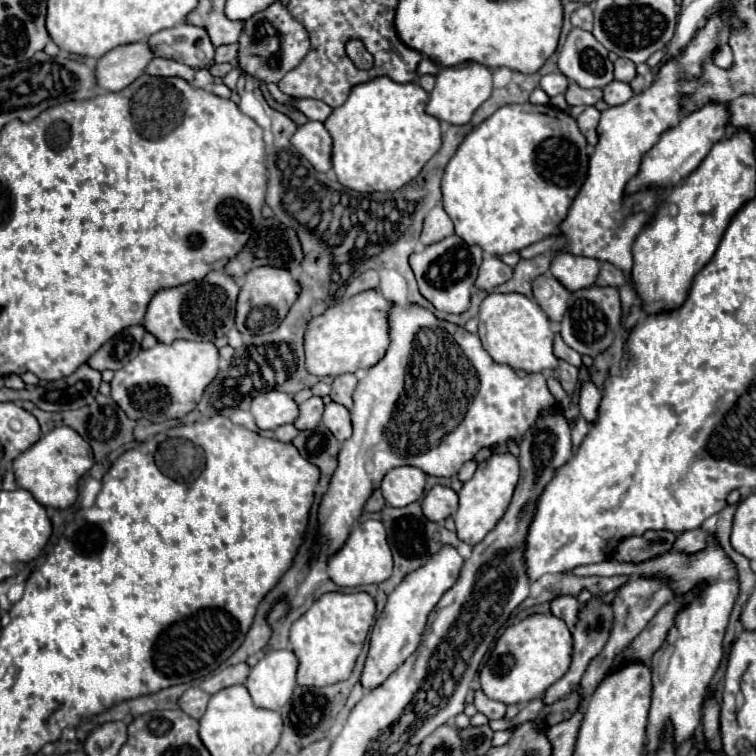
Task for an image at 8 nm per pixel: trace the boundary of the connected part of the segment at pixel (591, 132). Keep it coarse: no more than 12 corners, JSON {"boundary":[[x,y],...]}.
{"boundary":[[587,106],[577,126],[589,146],[597,144],[599,110]]}

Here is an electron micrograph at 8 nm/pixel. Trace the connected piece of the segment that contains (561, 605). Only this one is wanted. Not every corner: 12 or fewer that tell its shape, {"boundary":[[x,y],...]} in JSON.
{"boundary":[[575,596],[551,600],[551,614],[575,626],[579,602]]}

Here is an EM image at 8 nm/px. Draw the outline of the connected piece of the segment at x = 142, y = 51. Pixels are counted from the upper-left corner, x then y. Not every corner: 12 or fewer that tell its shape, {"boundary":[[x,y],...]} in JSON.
{"boundary":[[145,42],[115,46],[95,64],[97,86],[119,92],[145,72]]}

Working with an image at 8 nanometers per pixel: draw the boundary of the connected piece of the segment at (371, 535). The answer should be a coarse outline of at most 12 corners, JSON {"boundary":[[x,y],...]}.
{"boundary":[[379,520],[353,528],[327,560],[345,588],[385,582],[393,558]]}

